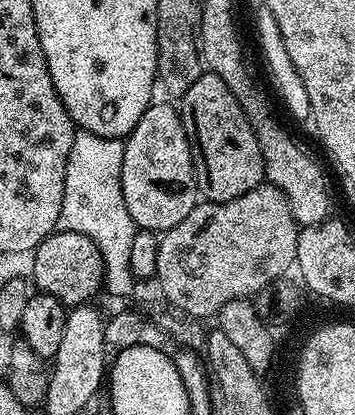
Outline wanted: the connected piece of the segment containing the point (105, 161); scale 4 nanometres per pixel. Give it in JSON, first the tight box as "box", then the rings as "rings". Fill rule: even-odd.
{"box":[57,131,138,258],"rings":[[[77,131],[74,146],[70,146],[70,158],[66,158],[66,174],[62,190],[62,208],[58,210],[57,229],[61,232],[86,234],[97,246],[105,258],[120,256],[126,258],[134,243],[134,234],[138,231],[130,210],[126,210],[126,198],[122,198],[122,154],[124,140],[102,138],[98,134]]]}

